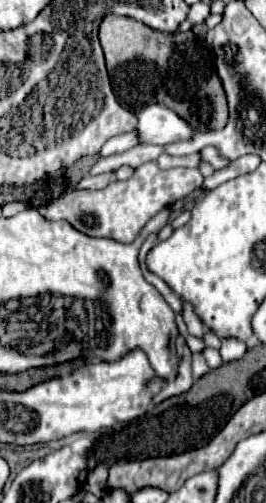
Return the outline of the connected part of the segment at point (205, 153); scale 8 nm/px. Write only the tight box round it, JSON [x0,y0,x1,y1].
[202,145,230,171]

